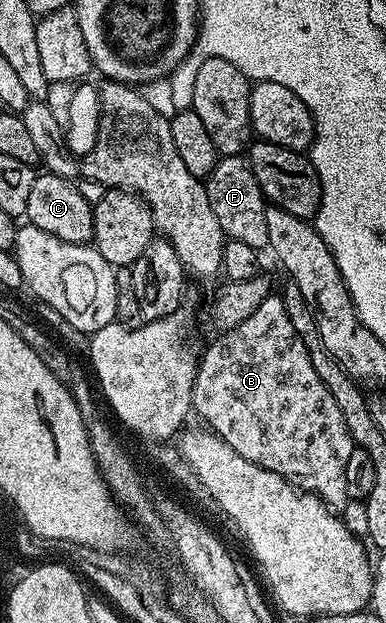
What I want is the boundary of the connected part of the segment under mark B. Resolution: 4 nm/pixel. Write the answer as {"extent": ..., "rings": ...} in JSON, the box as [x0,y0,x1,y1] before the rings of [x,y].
{"extent":[193,294,356,509],"rings":[[[270,294],[260,301],[252,317],[240,321],[240,325],[219,334],[217,338],[206,352],[201,352],[198,360],[193,414],[199,415],[209,430],[232,445],[240,457],[318,496],[331,509],[343,508],[350,501],[344,469],[348,465],[348,456],[356,446],[356,439],[350,436],[346,428],[349,427],[348,421],[340,405],[336,405],[336,397],[332,397],[320,377],[316,377],[316,369],[312,369],[312,357],[308,357],[308,349],[304,349],[300,333],[296,333],[292,320],[288,318],[288,309],[284,309],[281,294]]]}

